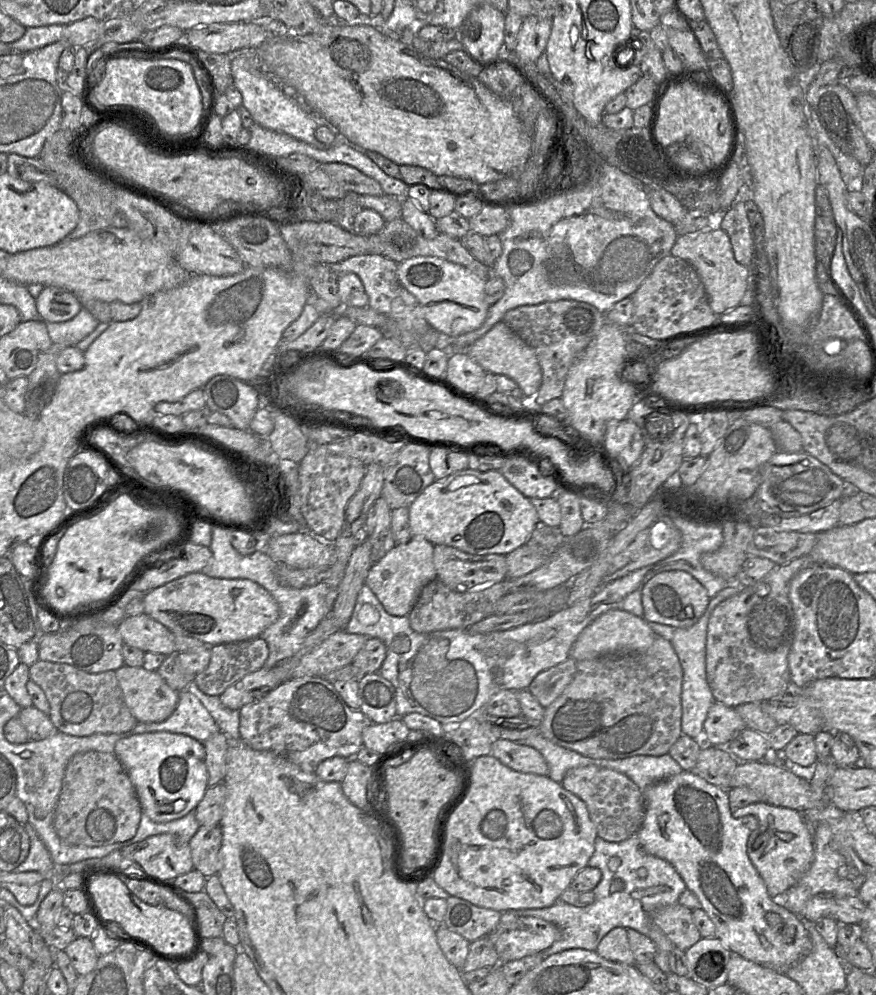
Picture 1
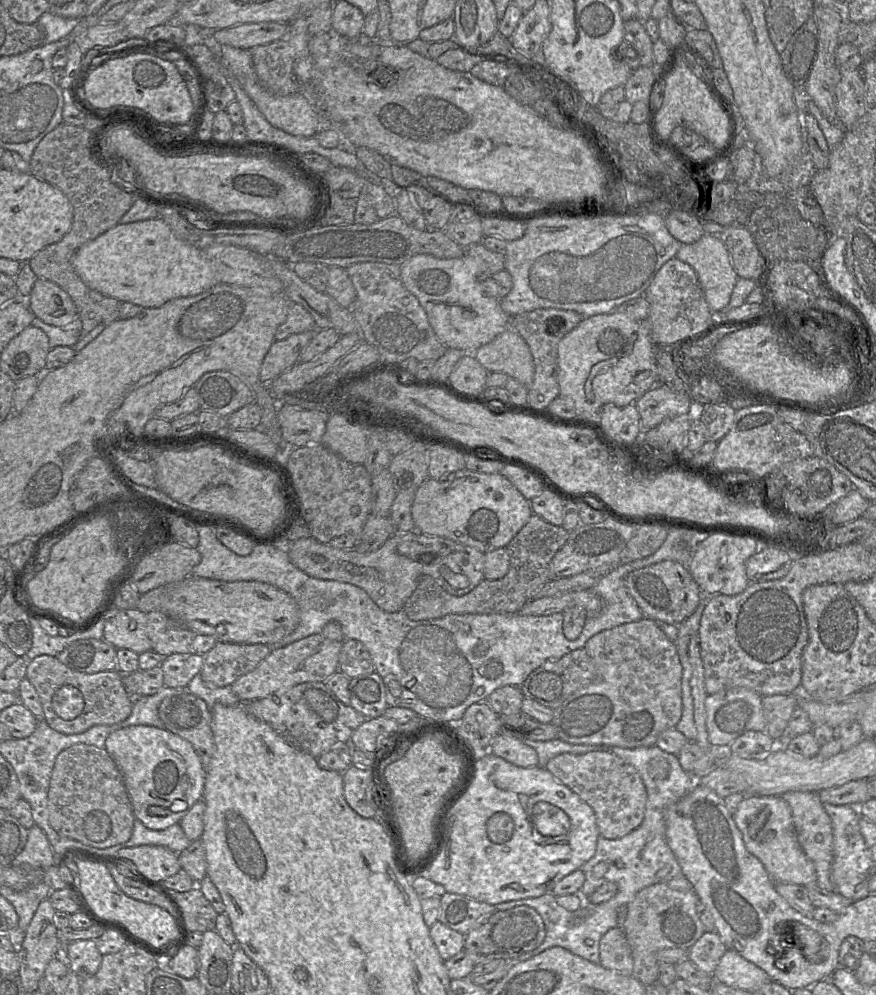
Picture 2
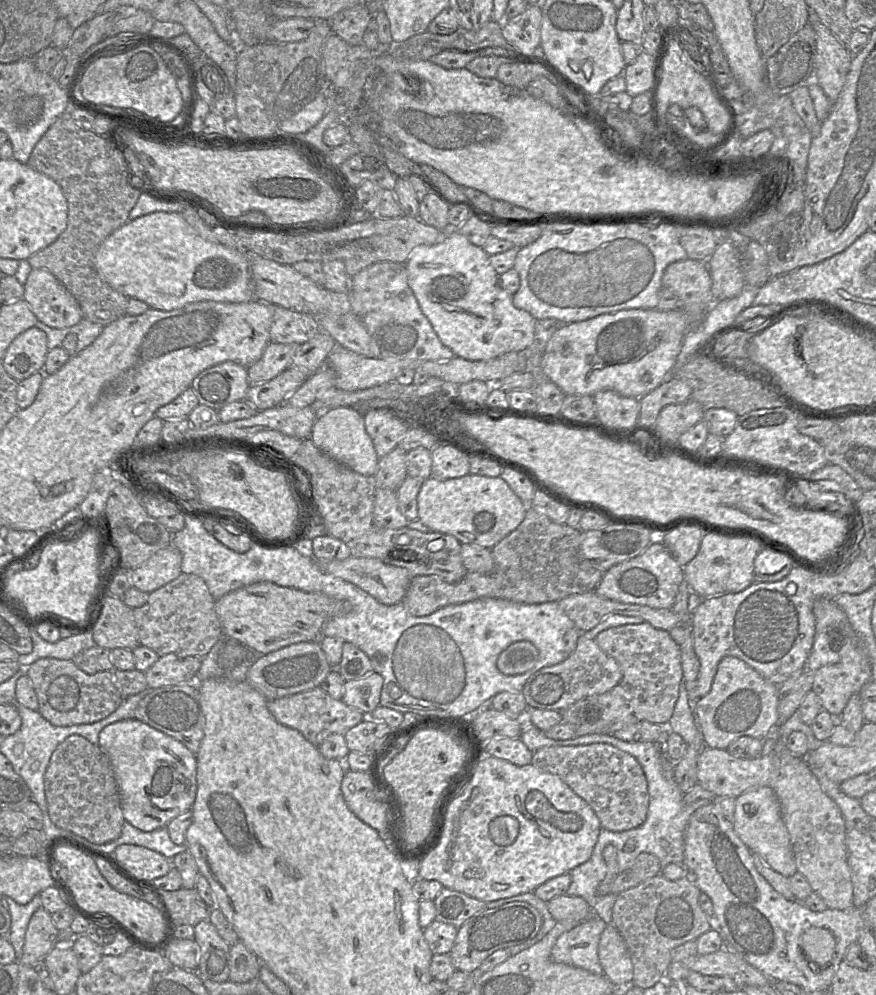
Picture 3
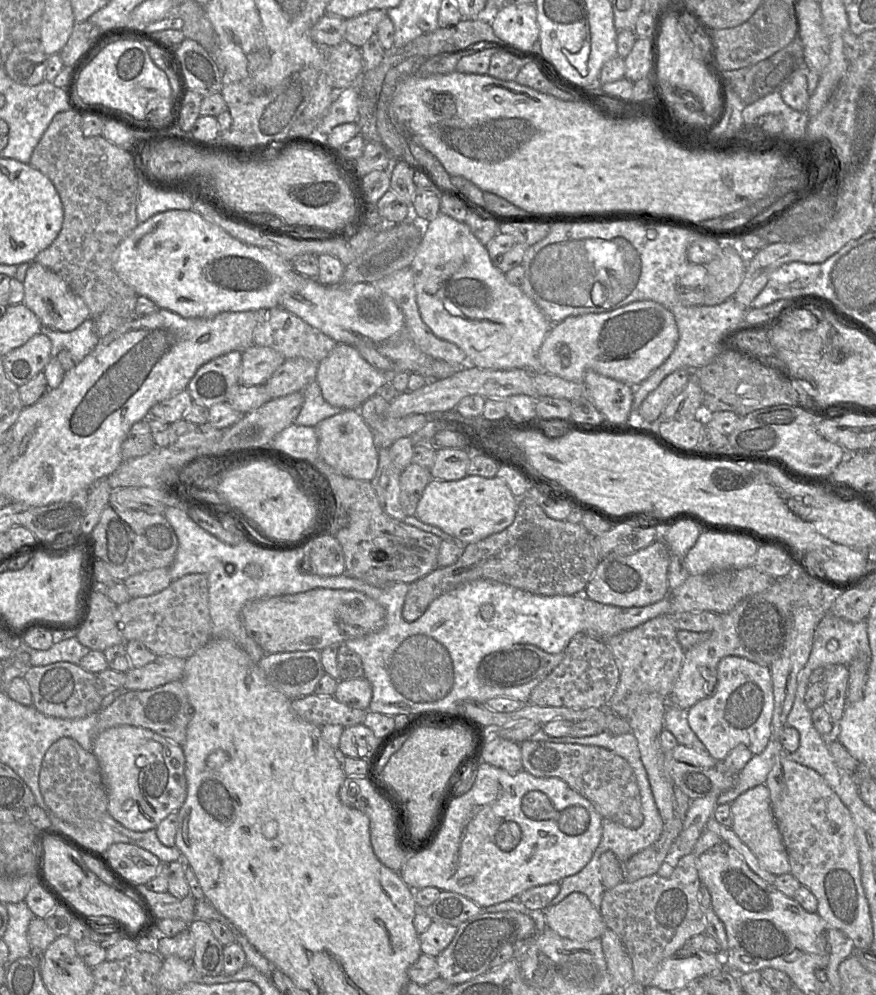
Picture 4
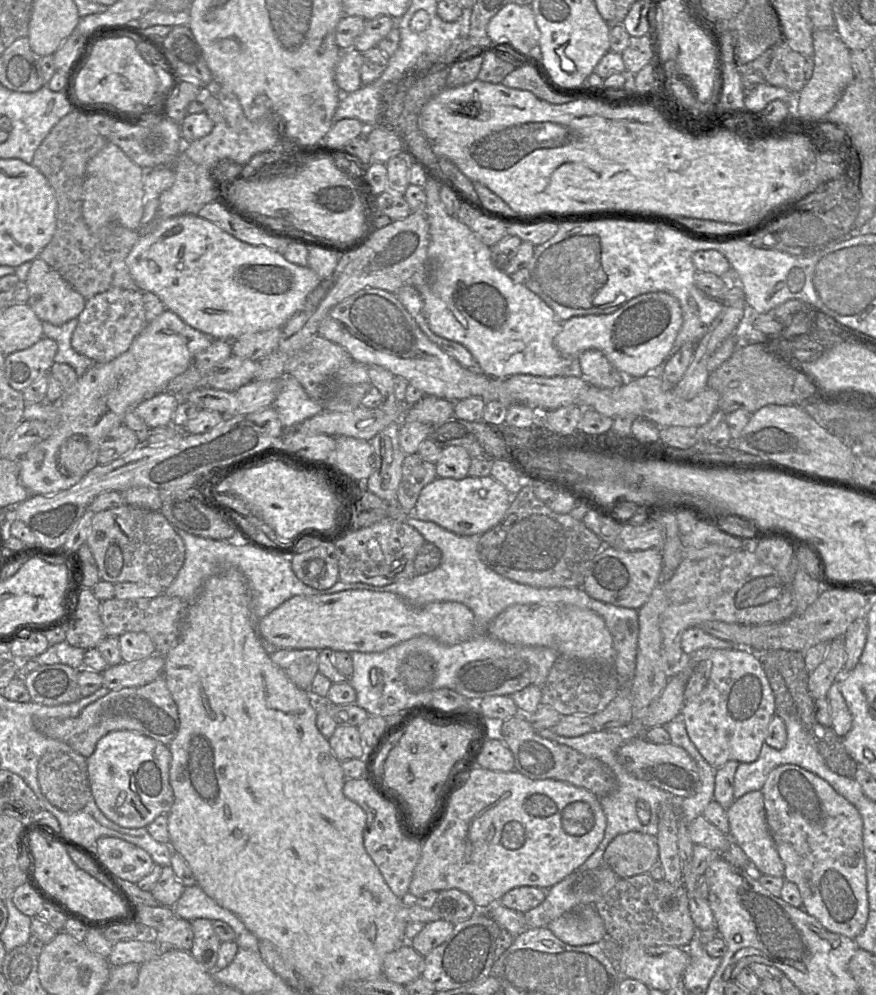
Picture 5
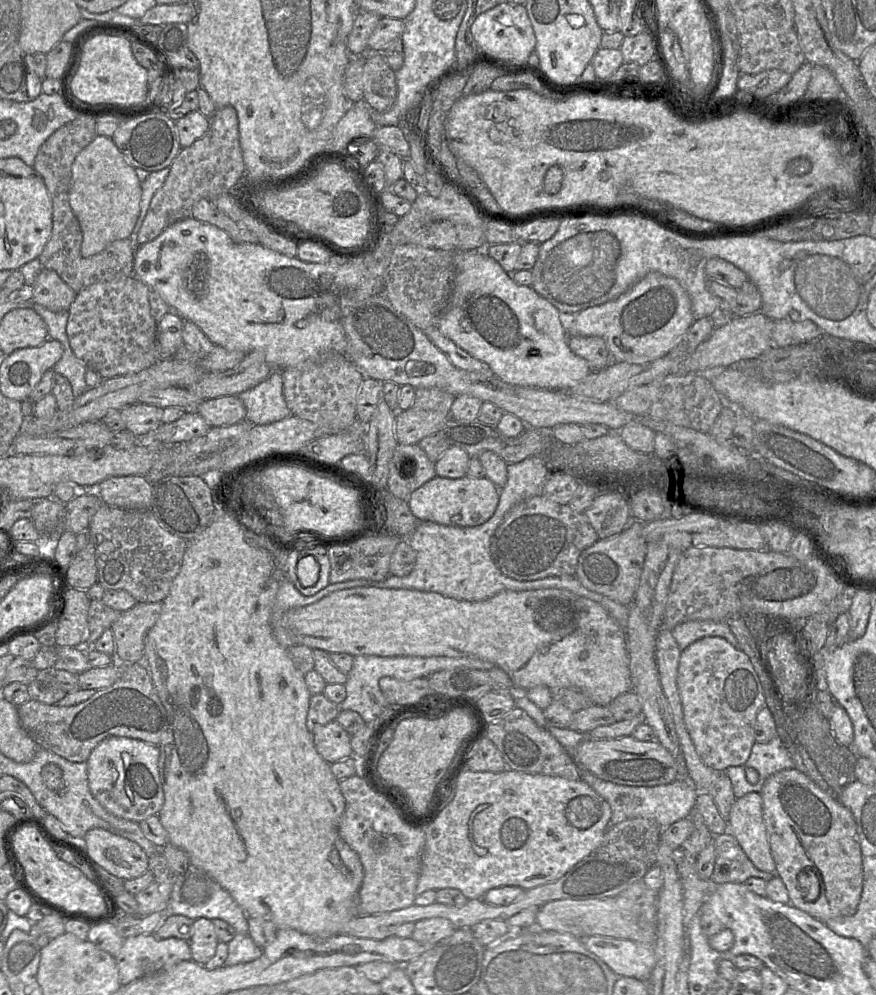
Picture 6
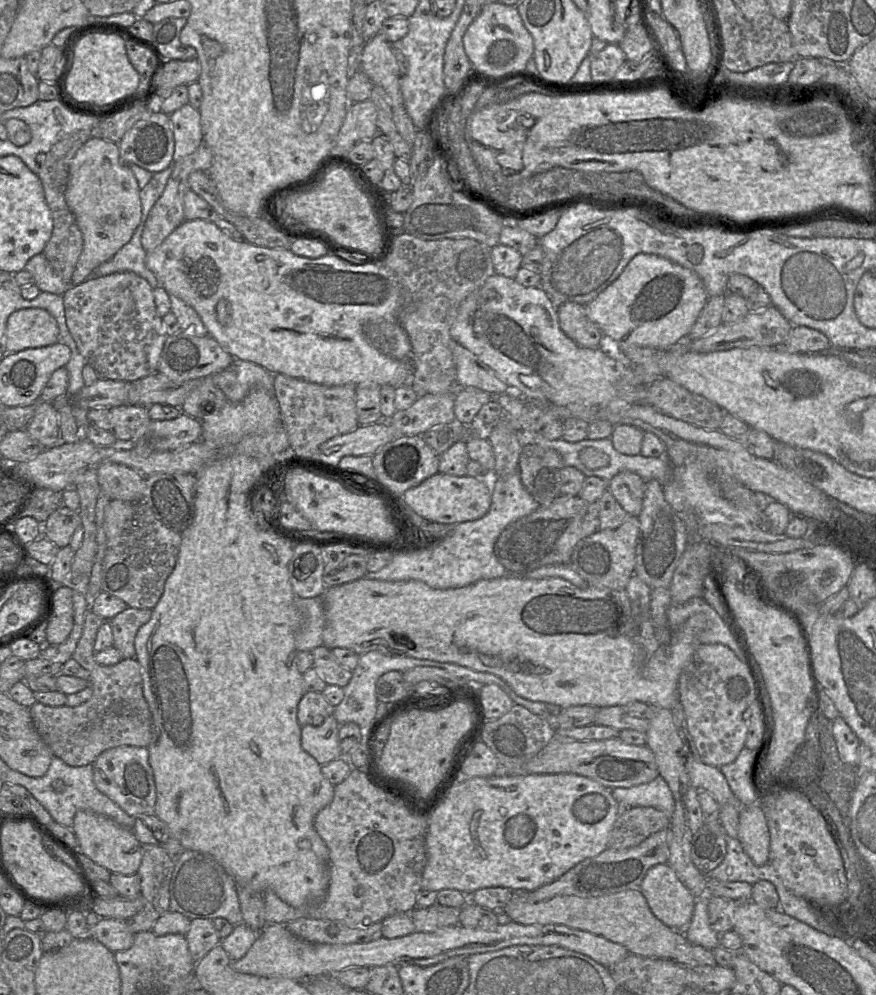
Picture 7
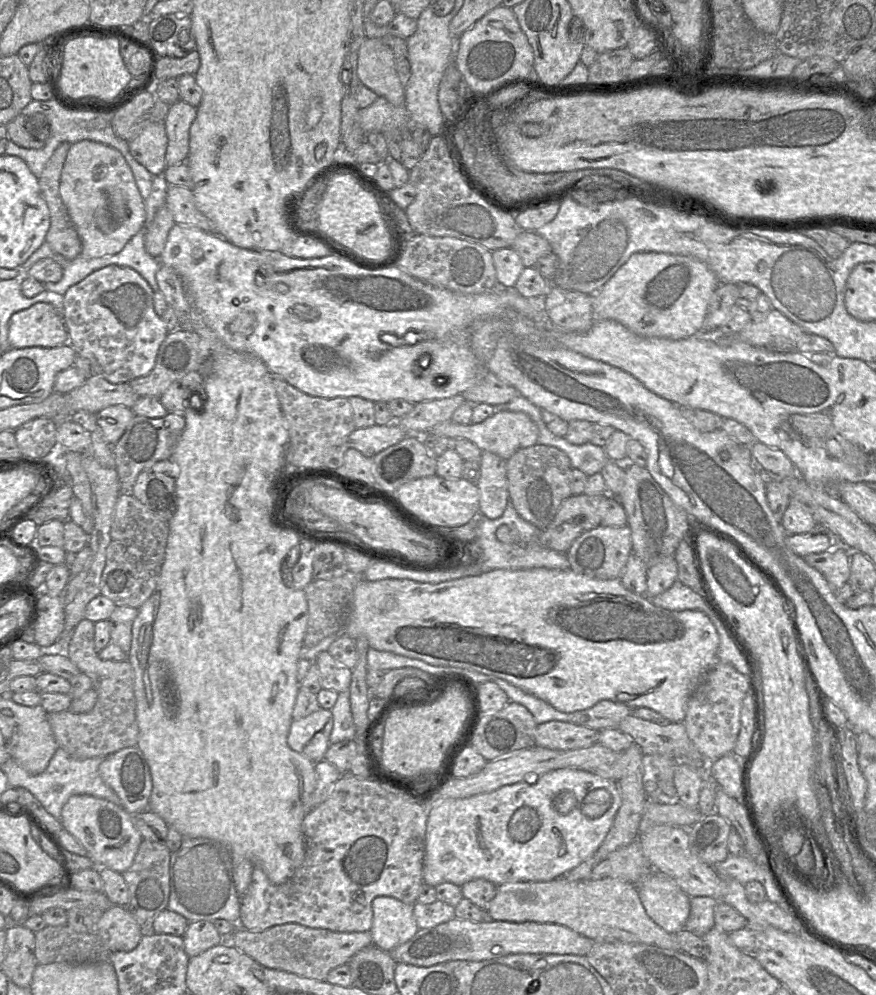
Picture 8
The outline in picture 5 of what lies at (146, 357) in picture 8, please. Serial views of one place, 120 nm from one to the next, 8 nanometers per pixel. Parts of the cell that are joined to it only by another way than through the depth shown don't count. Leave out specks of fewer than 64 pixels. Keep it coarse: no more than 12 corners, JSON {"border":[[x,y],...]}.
{"border":[[143,291],[88,298],[71,345],[107,363],[148,324]]}

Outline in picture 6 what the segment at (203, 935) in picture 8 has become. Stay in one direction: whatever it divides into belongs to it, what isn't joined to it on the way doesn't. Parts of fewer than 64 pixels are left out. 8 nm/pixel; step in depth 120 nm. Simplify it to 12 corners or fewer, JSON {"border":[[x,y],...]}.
{"border":[[197,918],[189,940],[192,960],[204,965],[219,939],[212,920]]}

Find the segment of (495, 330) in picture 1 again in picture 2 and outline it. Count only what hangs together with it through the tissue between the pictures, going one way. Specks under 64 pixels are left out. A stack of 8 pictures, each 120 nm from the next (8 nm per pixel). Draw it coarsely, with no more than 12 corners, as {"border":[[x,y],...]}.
{"border":[[510,326],[474,352],[490,373],[529,386],[533,357]]}

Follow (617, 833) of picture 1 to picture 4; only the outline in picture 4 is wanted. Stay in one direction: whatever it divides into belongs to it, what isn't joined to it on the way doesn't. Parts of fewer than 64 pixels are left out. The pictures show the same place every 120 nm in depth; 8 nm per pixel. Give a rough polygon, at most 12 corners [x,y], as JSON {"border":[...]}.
{"border":[[524,740],[522,769],[558,777],[603,818],[643,823],[629,763],[599,746]]}

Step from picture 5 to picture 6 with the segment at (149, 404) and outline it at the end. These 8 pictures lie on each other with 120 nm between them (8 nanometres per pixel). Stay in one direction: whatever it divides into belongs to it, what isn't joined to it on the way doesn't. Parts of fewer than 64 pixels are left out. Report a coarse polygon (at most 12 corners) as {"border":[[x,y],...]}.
{"border":[[135,403],[120,411],[126,430],[135,436],[162,424],[163,409]]}

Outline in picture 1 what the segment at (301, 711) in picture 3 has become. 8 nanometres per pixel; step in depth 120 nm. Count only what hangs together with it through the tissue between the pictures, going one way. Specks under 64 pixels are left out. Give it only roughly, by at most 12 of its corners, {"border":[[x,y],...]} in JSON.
{"border":[[324,677],[241,707],[240,738],[315,772],[373,722]]}

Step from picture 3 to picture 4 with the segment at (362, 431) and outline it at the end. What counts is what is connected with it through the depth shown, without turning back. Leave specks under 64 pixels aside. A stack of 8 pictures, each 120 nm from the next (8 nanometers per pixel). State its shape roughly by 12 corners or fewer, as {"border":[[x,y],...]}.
{"border":[[358,410],[315,426],[319,456],[371,481],[378,447]]}

